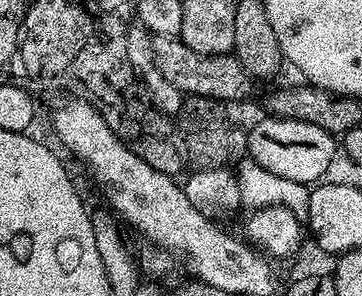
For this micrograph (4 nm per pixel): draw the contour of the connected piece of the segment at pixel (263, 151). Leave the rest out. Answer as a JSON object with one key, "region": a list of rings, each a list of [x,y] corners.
{"region":[[[264,119],[253,129],[248,129],[247,156],[279,178],[291,179],[306,186],[316,185],[324,177],[321,175],[332,166],[333,155],[338,155],[339,144],[334,133],[298,120]]]}

